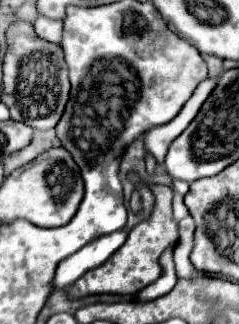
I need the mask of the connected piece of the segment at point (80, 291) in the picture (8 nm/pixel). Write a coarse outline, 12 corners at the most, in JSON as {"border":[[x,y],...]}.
{"border":[[149,185],[150,218],[88,270],[70,298],[134,294],[160,278],[178,242],[172,188]]}

